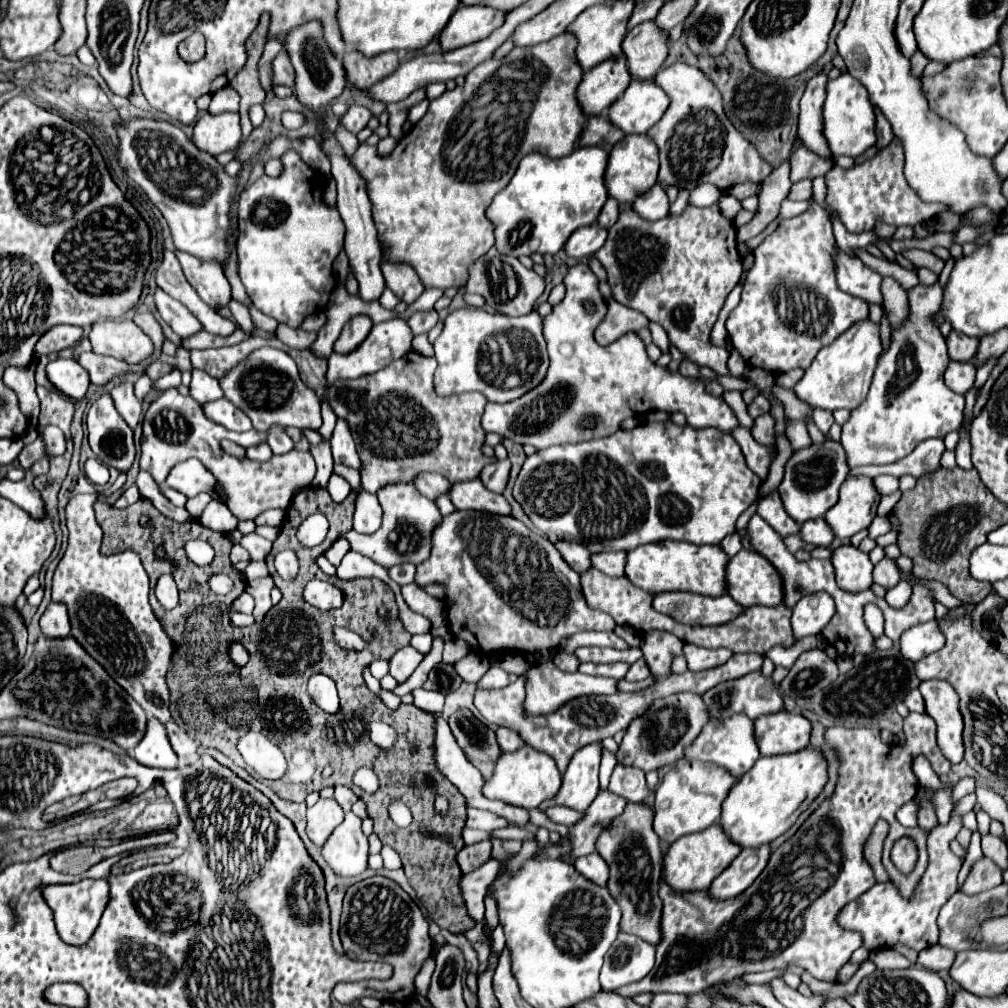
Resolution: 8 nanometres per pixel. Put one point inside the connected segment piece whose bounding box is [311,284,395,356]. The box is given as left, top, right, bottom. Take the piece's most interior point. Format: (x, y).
(342, 306)

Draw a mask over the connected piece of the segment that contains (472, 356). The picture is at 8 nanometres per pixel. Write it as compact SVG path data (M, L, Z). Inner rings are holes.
M479 308L455 310L445 318L445 328L443 328L441 336L435 340L433 348L435 348L435 358L439 362L439 366L435 370L435 392L439 396L453 396L453 394L477 390L489 402L511 402L511 400L517 400L519 396L523 396L525 392L529 392L531 388L535 388L537 384L541 384L541 380L543 380L543 376L547 372L547 366L549 366L545 338L541 334L541 316L537 312L531 312L527 316L511 318L511 316L503 316L503 314L489 314L489 312L483 312ZM511 328L531 332L531 336L537 342L541 364L539 364L537 372L531 376L531 380L527 380L525 384L509 390L509 388L495 386L495 380L489 378L491 376L489 370L493 370L493 360L481 360L481 344L485 342L487 336L497 334L497 332L505 332L505 330L511 330Z

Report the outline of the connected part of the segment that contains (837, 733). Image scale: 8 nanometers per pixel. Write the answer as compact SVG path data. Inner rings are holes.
M911 712L905 718L905 744L883 744L879 730L871 728L829 728L825 734L825 740L831 748L839 752L841 758L841 768L839 768L839 782L835 788L835 794L825 800L809 818L807 822L797 830L797 834L787 840L781 848L777 848L763 874L737 898L723 900L723 902L713 902L707 890L701 892L679 892L675 894L669 884L661 882L659 896L663 900L663 920L661 920L661 932L663 940L657 946L657 958L655 958L655 968L639 982L623 986L613 990L619 996L635 996L643 992L659 994L659 992L671 992L671 994L695 994L703 992L715 982L729 982L739 978L745 972L765 972L773 968L783 968L790 965L801 966L809 974L813 974L819 980L825 982L837 982L837 974L847 964L851 953L857 950L863 940L859 932L851 932L839 926L837 916L839 910L849 904L851 900L857 900L867 888L875 884L873 868L867 864L863 858L863 846L879 818L883 818L889 824L889 834L883 842L883 866L887 871L890 880L897 886L899 893L904 898L910 898L925 868L927 868L927 832L921 828L903 828L895 820L895 812L909 800L913 800L917 792L917 776L913 772L913 760L917 756L925 756L931 760L931 766L937 774L947 774L951 768L951 762L939 752L937 742L935 742L935 722L927 714L917 714ZM899 838L911 838L917 844L917 864L909 876L903 876L890 858L891 848ZM781 926L793 926L791 930L783 932Z

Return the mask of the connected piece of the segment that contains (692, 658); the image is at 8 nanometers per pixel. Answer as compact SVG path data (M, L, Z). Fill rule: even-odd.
M685 644L683 656L687 660L689 670L699 672L699 670L709 670L709 668L725 664L733 656L733 652L729 648L715 648L713 650L713 648L699 648L699 646Z

